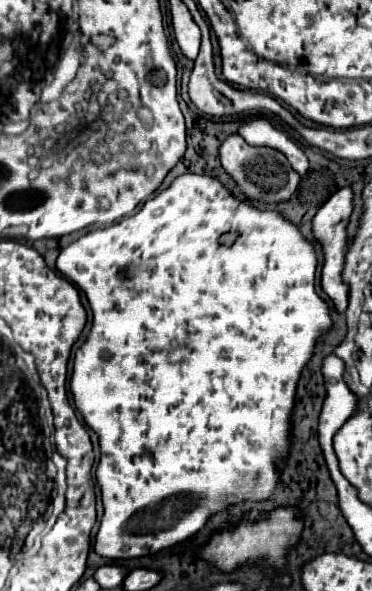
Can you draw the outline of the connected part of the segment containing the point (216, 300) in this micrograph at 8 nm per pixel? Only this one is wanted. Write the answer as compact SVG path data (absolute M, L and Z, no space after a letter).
M179 175L169 189L157 193L131 217L105 227L93 229L69 247L56 261L56 270L65 279L81 287L93 311L93 327L87 341L75 353L71 391L85 423L99 435L101 461L97 483L103 499L103 519L95 535L95 553L105 559L133 559L157 553L195 535L209 515L223 511L235 497L263 501L277 485L273 461L289 453L289 413L293 409L295 387L303 365L311 359L317 337L331 327L329 307L315 293L317 255L313 245L301 237L299 229L285 221L277 211L255 209L237 201L217 179L207 175Z

